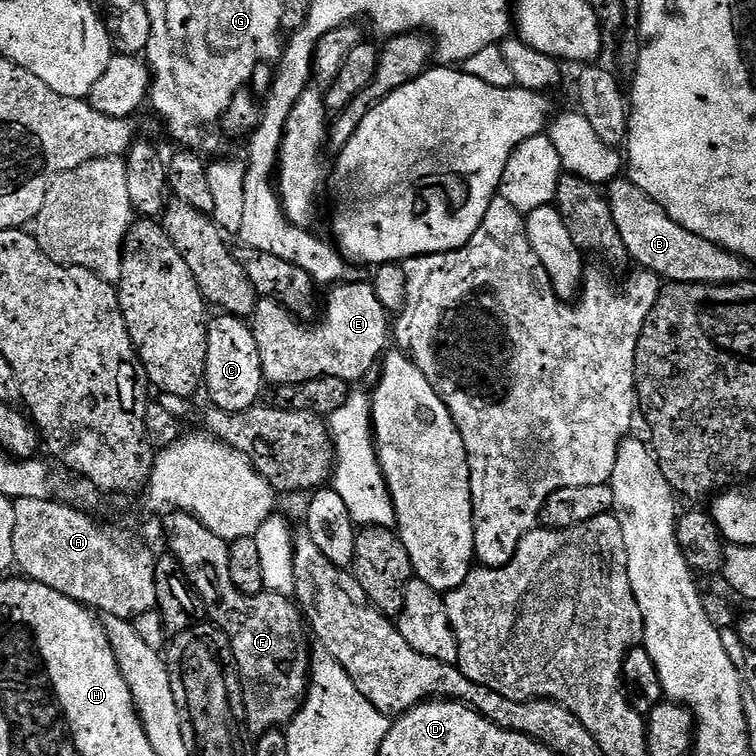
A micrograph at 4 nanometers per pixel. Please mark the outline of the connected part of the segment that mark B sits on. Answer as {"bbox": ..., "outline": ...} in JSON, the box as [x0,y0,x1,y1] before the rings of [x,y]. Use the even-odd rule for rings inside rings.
{"bbox":[606,178,749,284],"outline":[[[617,178],[608,182],[606,195],[614,226],[618,226],[622,246],[628,251],[628,259],[643,271],[653,272],[661,281],[673,284],[738,284],[749,279],[749,261],[686,230],[686,226],[678,226],[678,222],[674,222],[658,202],[638,190],[632,180]]]}

